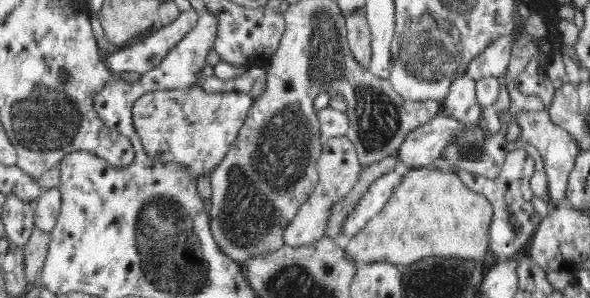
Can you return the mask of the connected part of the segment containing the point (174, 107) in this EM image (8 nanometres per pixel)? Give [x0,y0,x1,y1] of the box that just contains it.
[132,84,253,180]

